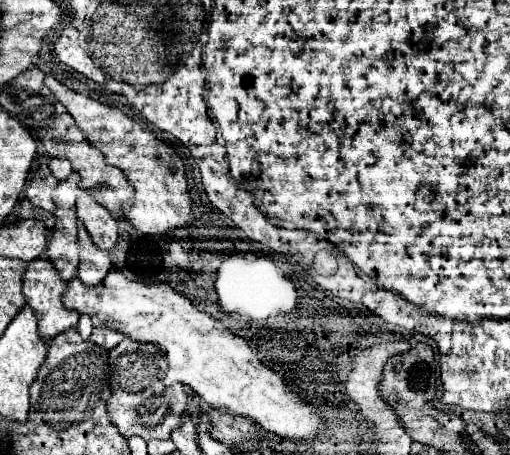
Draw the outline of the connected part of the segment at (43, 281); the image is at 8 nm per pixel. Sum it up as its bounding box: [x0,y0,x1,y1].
[22,259,80,343]

